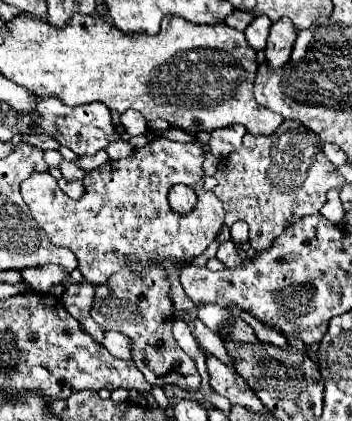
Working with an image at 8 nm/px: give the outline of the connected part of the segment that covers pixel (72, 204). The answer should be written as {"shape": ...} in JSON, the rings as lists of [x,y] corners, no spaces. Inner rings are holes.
{"shape":[[[155,139],[141,149],[135,149],[135,153],[127,159],[107,161],[105,165],[89,171],[83,179],[85,193],[77,201],[67,197],[59,189],[59,185],[51,173],[33,173],[29,179],[25,179],[21,183],[21,195],[23,195],[25,203],[29,205],[33,219],[45,229],[45,233],[49,235],[53,245],[69,247],[75,253],[85,281],[89,281],[91,285],[107,283],[107,279],[123,267],[127,257],[133,257],[133,261],[131,261],[133,269],[141,269],[141,265],[149,263],[149,261],[159,261],[161,265],[165,265],[165,269],[169,269],[169,279],[173,285],[171,297],[173,297],[175,315],[179,311],[189,313],[193,307],[193,301],[189,301],[189,297],[181,289],[179,267],[175,267],[175,265],[191,263],[195,259],[195,255],[203,253],[209,247],[209,243],[219,235],[219,231],[223,227],[223,215],[225,215],[223,205],[217,199],[217,195],[203,189],[203,167],[201,167],[203,161],[205,161],[203,149],[195,143],[175,143],[169,139]],[[179,183],[189,185],[197,193],[197,203],[195,203],[193,211],[187,215],[179,215],[179,213],[171,211],[169,201],[167,201],[169,189]]]}

